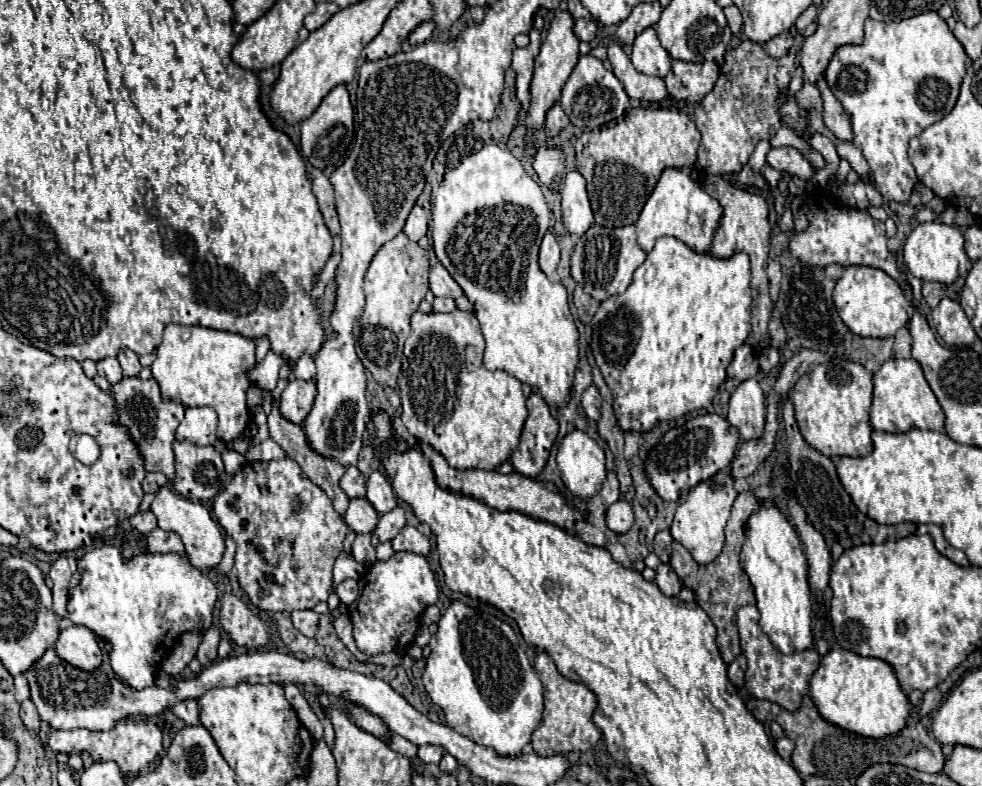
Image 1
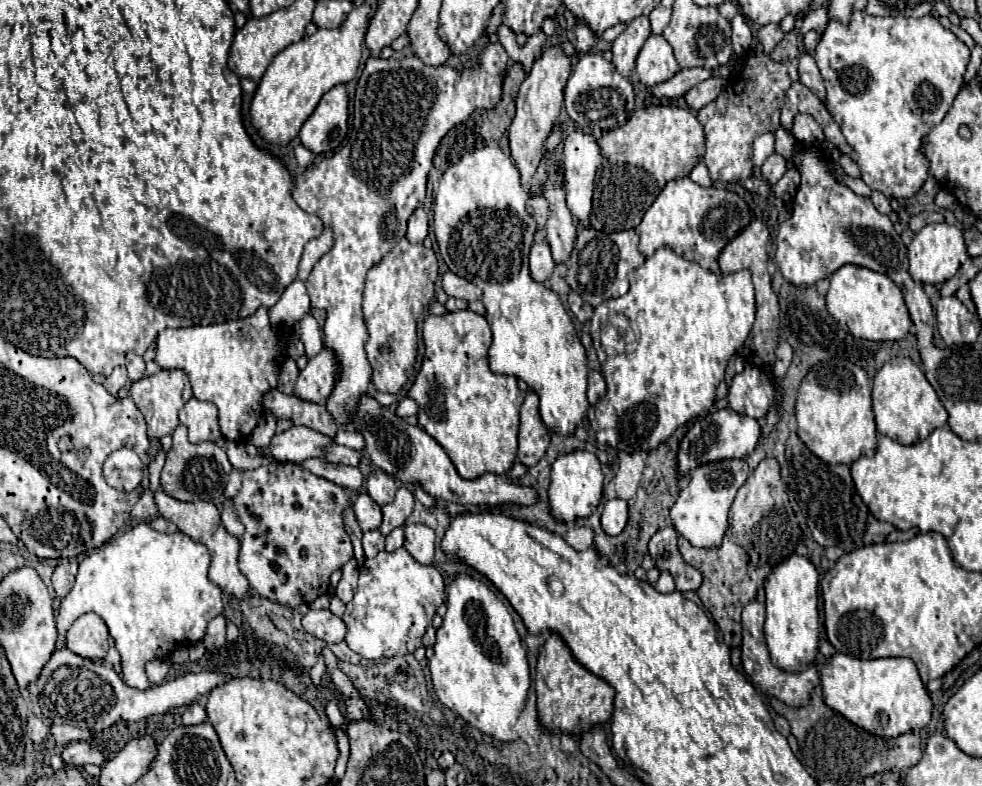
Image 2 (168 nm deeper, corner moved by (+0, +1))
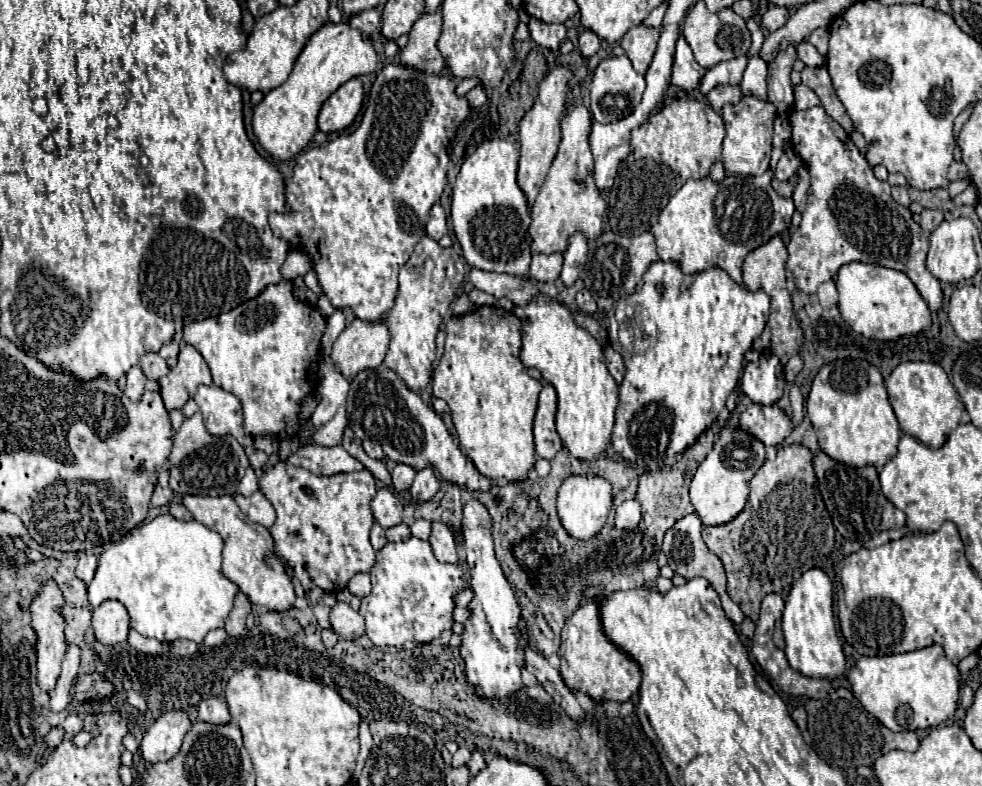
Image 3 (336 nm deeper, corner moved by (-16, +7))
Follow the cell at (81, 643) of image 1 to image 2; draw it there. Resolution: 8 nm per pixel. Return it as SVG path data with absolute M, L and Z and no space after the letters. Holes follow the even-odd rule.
M96 614L80 616L66 632L66 648L88 660L102 660L108 652L108 628Z

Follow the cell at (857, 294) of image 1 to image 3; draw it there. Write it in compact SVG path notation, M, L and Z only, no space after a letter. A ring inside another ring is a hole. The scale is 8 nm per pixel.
M850 262L838 270L836 288L840 294L838 308L842 312L842 318L852 326L856 334L864 338L896 340L900 336L924 332L932 326L930 308L904 272L878 264Z

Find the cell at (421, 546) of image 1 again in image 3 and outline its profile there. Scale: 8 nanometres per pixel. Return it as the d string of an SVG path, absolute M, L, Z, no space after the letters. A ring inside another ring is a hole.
M432 522L432 536L430 536L430 544L434 548L434 554L440 562L452 562L458 564L458 552L456 552L456 544L452 538L452 532L446 524L442 522Z

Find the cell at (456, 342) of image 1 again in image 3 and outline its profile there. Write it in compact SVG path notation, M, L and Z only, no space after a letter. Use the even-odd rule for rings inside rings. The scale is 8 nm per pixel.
M482 306L466 316L454 316L446 324L446 346L440 364L432 376L432 390L436 398L448 402L452 410L452 420L460 448L472 458L474 466L484 476L500 476L508 482L526 480L530 468L536 462L532 422L538 408L538 394L542 390L540 380L528 376L524 364L520 362L520 320L496 306Z

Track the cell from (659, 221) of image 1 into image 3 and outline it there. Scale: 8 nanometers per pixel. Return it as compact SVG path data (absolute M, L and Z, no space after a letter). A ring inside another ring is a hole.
M766 170L762 176L726 176L722 182L714 182L712 178L688 180L668 202L668 206L660 212L658 224L650 228L652 236L656 238L658 256L664 262L674 262L680 266L684 274L696 274L708 270L712 266L722 268L738 286L742 286L742 264L748 252L756 250L758 246L766 244L770 238L782 234L790 218L794 214L792 200L780 198L770 182L774 178L772 170Z

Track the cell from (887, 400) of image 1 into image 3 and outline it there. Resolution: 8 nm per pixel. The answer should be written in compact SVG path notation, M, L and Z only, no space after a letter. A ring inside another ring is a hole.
M904 362L892 370L885 387L902 432L918 438L926 446L940 448L948 434L960 424L964 404L948 374L936 362Z

